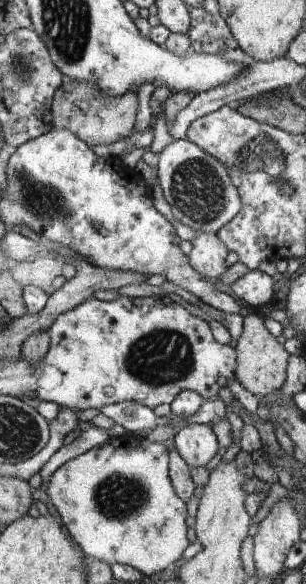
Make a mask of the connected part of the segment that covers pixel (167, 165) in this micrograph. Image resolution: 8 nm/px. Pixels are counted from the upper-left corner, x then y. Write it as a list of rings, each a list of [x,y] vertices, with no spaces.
[[[184,139],[170,143],[160,152],[157,179],[174,219],[196,232],[217,233],[242,209],[241,195],[234,187],[229,169],[221,160],[205,152],[193,141]]]

